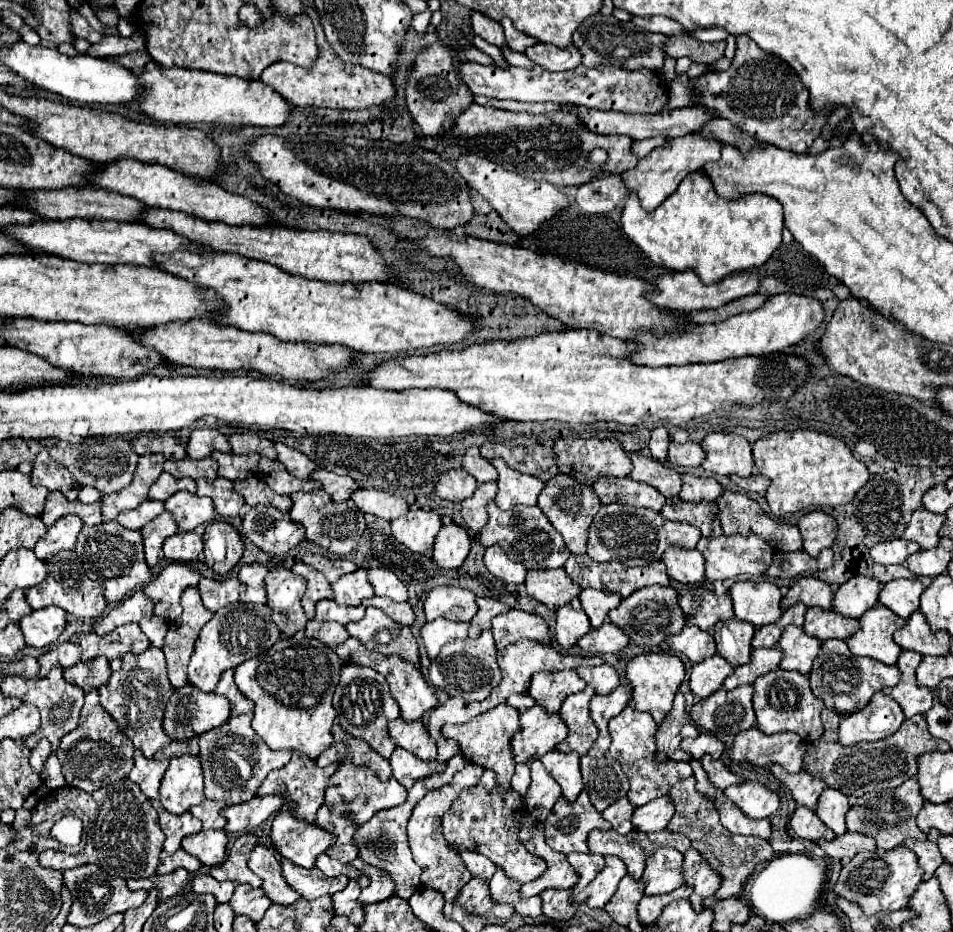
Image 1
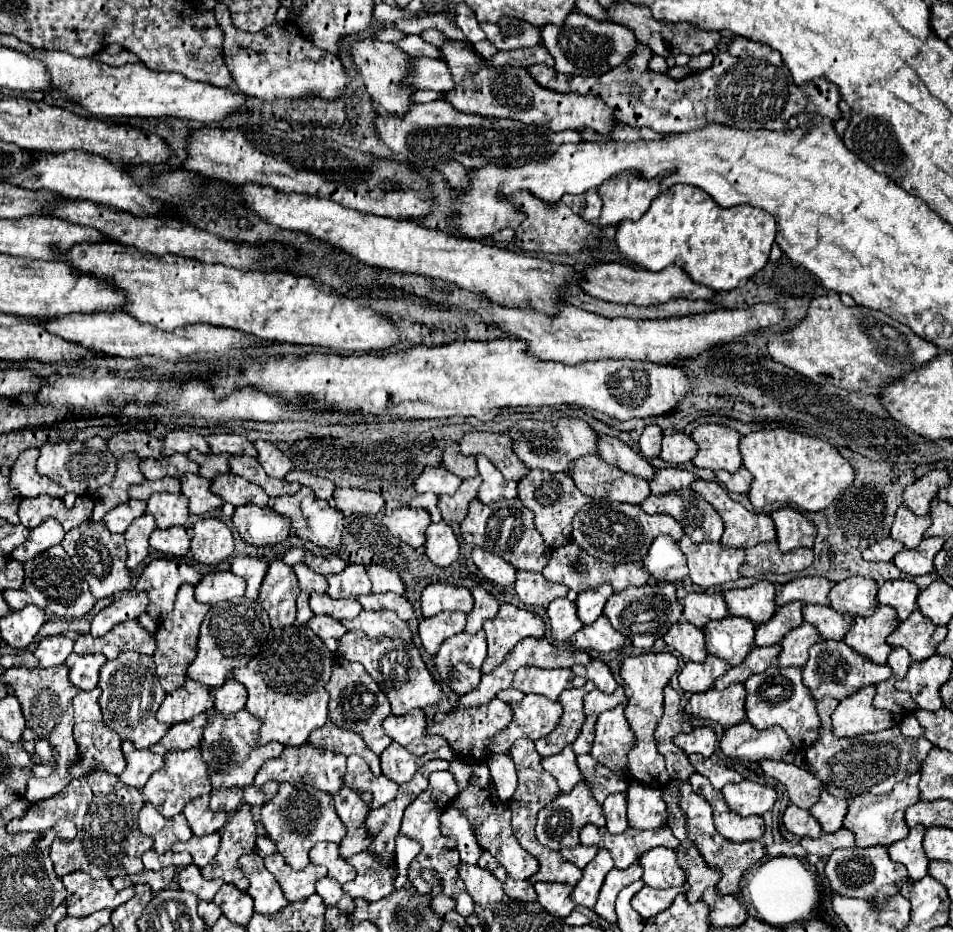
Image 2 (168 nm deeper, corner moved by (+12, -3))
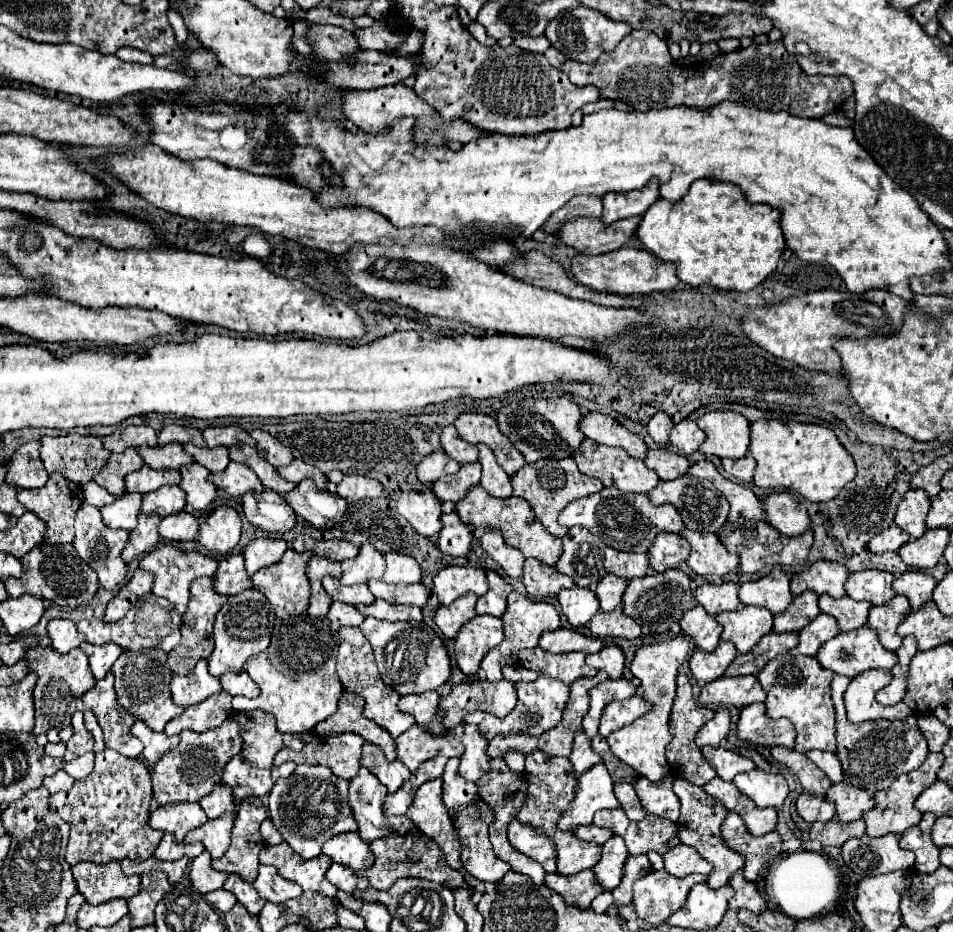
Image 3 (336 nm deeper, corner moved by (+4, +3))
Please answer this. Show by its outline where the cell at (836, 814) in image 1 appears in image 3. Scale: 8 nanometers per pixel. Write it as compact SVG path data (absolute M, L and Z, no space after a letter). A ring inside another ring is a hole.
M846 781L842 783L834 783L828 793L826 793L828 801L836 803L836 817L840 821L856 821L862 817L862 813L866 813L868 809L874 807L874 797L862 789L862 787L854 787Z

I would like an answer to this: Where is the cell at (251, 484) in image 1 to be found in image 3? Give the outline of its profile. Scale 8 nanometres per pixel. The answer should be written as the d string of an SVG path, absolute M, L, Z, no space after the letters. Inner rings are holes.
M230 463L224 471L220 473L210 473L210 481L226 491L228 495L244 495L244 493L250 493L250 491L264 491L262 483L258 481L258 475L244 463Z

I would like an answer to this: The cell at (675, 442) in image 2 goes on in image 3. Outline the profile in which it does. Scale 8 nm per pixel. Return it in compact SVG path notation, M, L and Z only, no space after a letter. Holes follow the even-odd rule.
M690 419L680 421L680 423L672 429L672 433L670 433L670 443L672 443L678 451L682 451L682 453L686 453L686 455L698 451L698 447L702 445L702 441L704 441L704 431L702 431L694 421L690 421Z

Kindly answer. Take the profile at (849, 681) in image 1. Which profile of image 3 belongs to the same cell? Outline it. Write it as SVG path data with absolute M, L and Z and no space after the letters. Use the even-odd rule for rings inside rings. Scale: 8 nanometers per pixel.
M868 625L860 627L860 629L854 629L854 631L846 631L846 633L838 633L838 637L832 637L830 641L826 641L816 659L820 661L822 667L826 669L832 669L834 673L838 675L846 675L846 677L856 677L858 673L862 671L868 671L868 669L886 669L890 671L896 663L898 663L898 657L896 653L892 651L886 651L880 641L878 641L878 635L874 629L870 629Z

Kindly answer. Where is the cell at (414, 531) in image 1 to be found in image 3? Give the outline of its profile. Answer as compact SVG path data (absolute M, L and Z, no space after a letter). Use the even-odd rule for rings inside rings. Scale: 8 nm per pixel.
M428 489L428 491L424 491L424 493L420 493L420 491L404 491L402 495L400 495L400 499L398 499L398 503L396 503L396 511L402 515L402 517L406 517L408 519L408 523L420 533L420 535L424 535L424 537L434 537L436 533L440 533L440 527L442 527L442 523L440 523L440 515L442 515L442 503L438 501L438 497L434 497L434 493Z

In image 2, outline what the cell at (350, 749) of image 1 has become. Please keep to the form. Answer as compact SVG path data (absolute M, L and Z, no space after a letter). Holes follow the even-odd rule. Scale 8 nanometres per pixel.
M330 719L318 731L314 731L314 735L310 735L308 743L314 747L320 747L320 749L328 749L332 753L342 753L346 757L360 755L370 765L370 771L376 777L382 775L380 757L374 755L366 747L366 743L362 739L358 739L358 735L354 731L342 731L340 727L334 727L334 723L330 723Z

